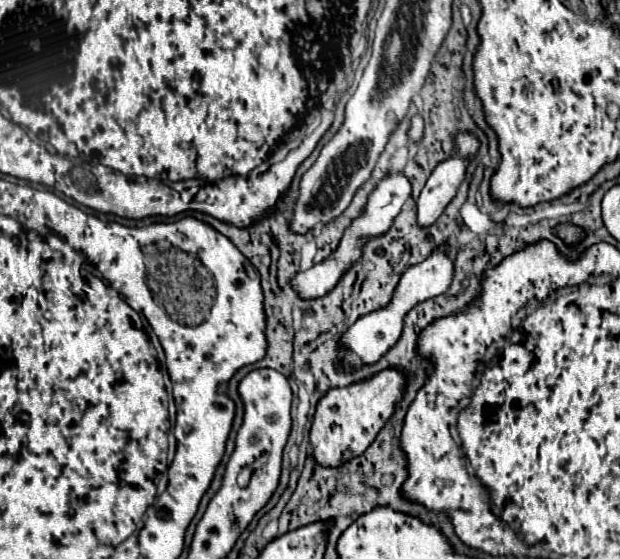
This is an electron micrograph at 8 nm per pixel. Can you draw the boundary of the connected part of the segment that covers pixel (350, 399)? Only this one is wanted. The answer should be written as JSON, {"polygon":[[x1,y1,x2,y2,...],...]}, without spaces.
{"polygon":[[385,369,371,379,353,383,343,389,329,389,317,403,317,411,311,427,313,459,321,467,339,467,353,457,361,455,377,437,381,427,389,421,397,401,405,389,405,375,393,369]]}

